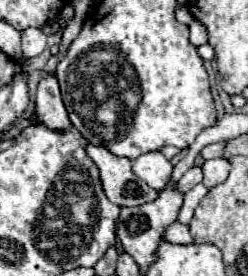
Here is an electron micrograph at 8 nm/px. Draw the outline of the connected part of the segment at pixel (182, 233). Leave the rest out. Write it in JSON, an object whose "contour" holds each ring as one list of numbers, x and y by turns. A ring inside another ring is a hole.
{"contour":[[173,222,171,226,165,228,165,240,171,244,191,244,193,238,189,234,189,226]]}

